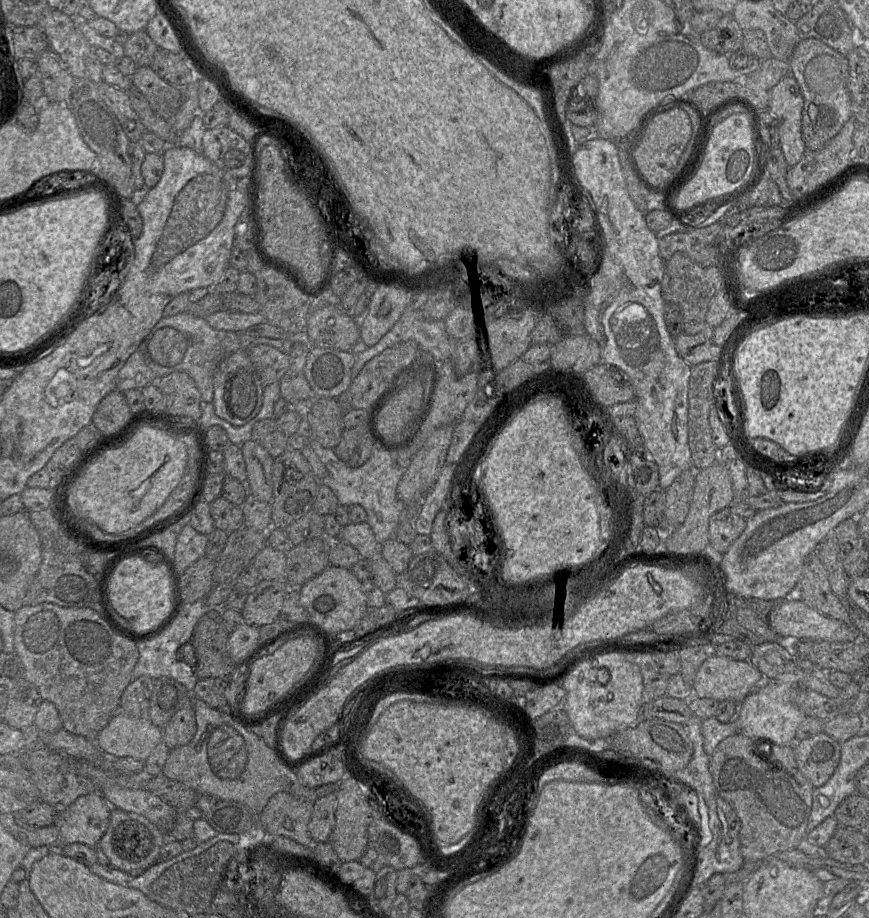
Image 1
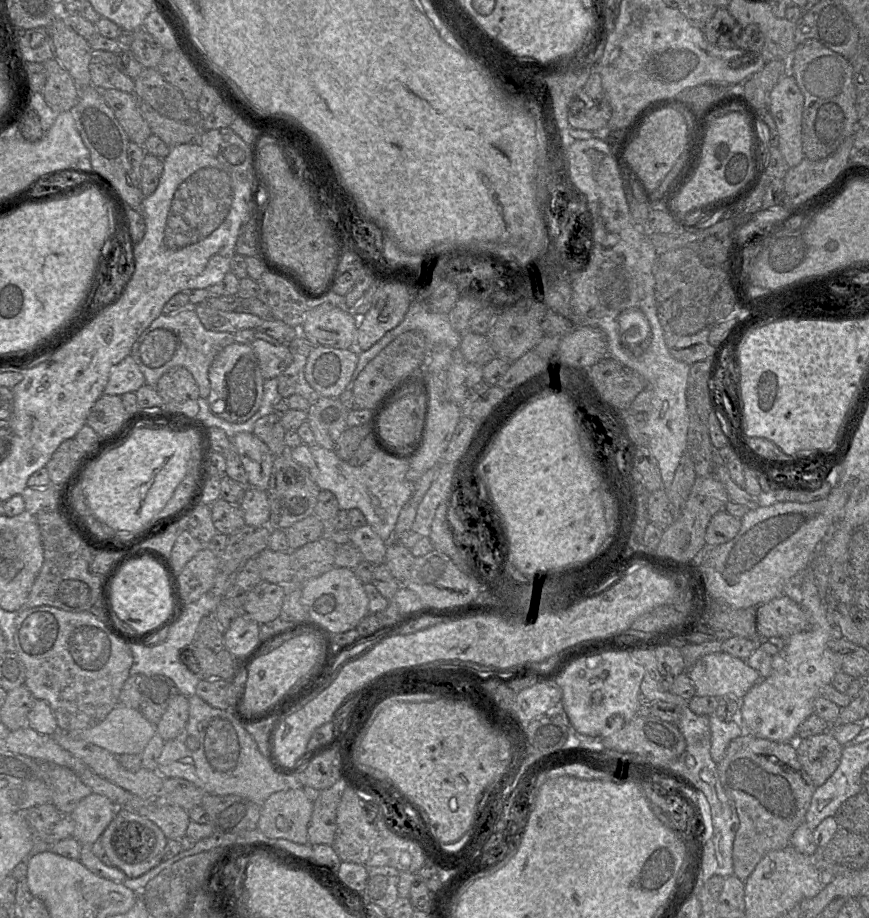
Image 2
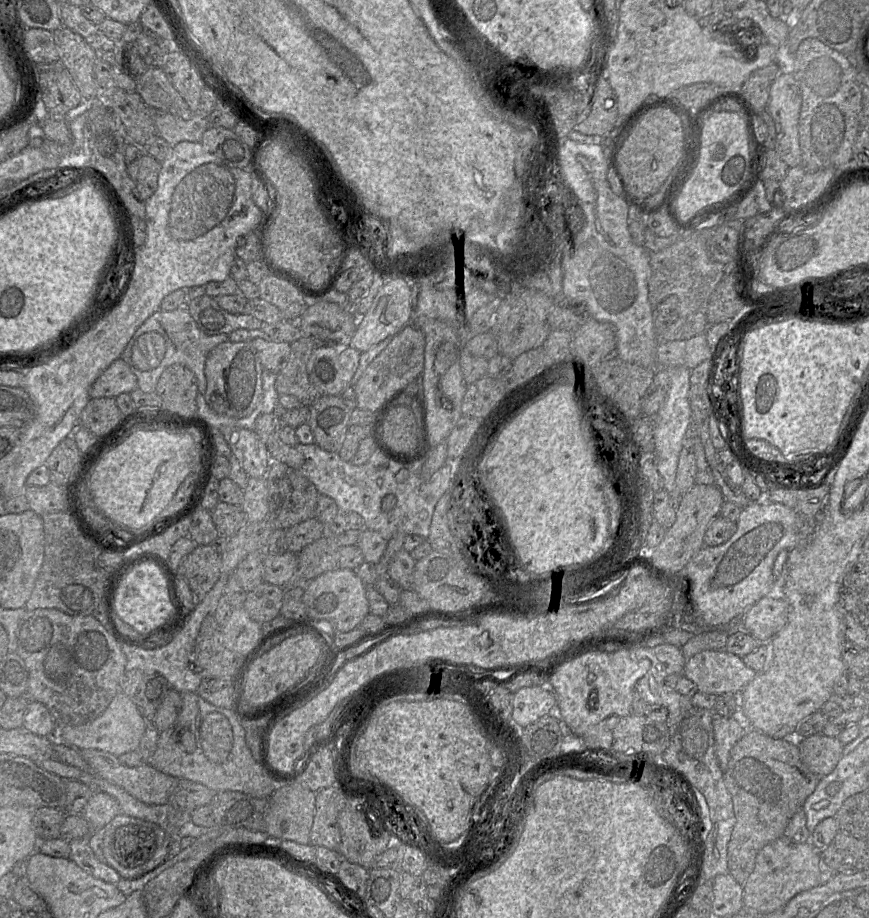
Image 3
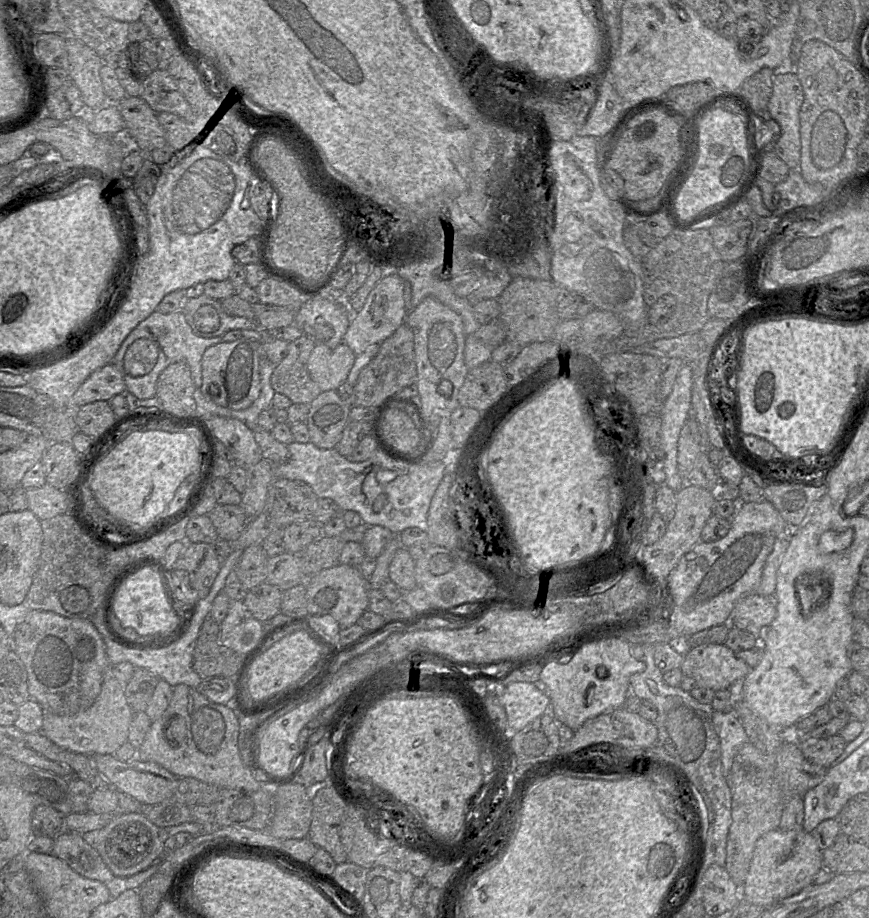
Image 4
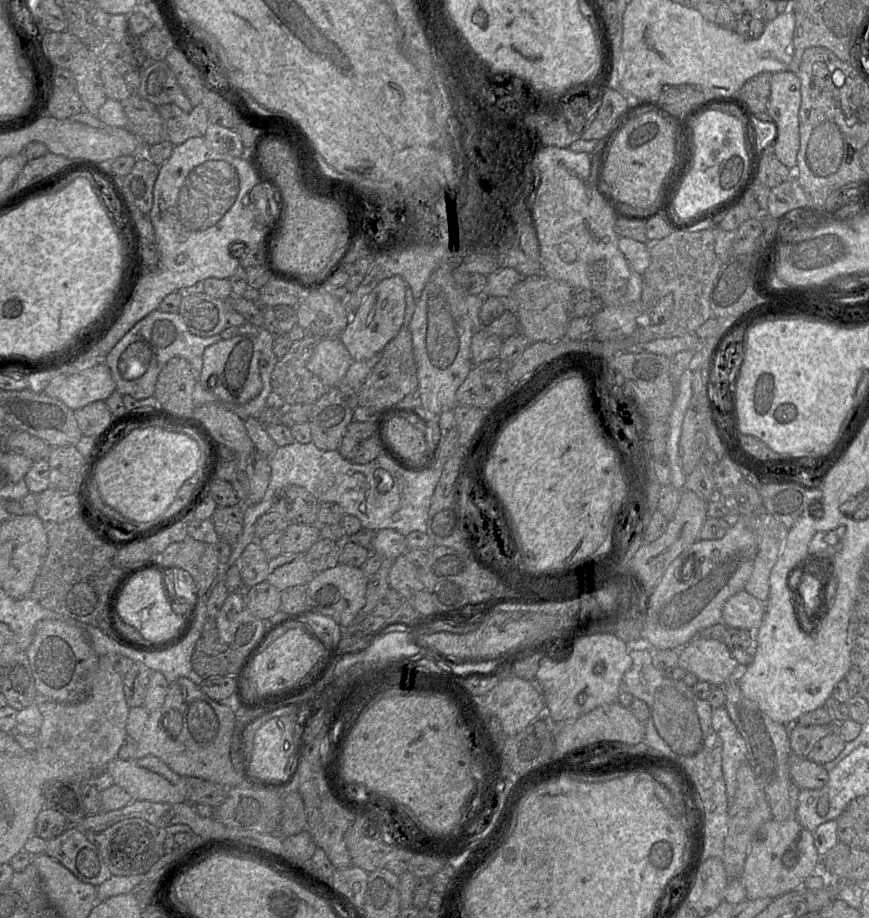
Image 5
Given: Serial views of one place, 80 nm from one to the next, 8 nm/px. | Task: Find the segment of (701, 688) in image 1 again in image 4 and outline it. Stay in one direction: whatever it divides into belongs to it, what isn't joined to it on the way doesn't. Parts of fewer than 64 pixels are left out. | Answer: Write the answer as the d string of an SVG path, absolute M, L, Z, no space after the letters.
M703 644L685 650L683 662L679 669L684 676L693 678L698 687L708 688L716 692L737 687L753 668L737 659L735 652L725 644Z

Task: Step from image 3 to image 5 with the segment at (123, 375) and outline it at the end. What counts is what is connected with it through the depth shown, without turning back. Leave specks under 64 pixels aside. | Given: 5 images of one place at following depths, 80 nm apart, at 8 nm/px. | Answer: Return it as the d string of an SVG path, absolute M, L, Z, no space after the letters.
M100 363L74 375L54 377L43 392L78 411L93 402L106 401L116 387L108 367Z

